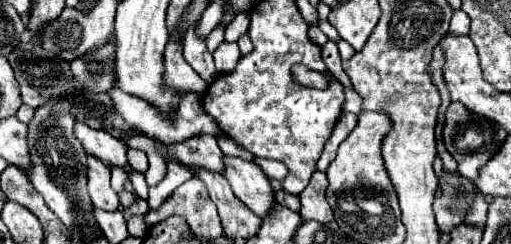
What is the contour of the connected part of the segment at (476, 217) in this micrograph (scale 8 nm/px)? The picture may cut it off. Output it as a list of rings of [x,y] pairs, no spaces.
[[[479,194],[473,205],[469,208],[469,215],[465,217],[465,223],[471,227],[484,227],[487,219],[489,204],[485,201],[484,196]]]

